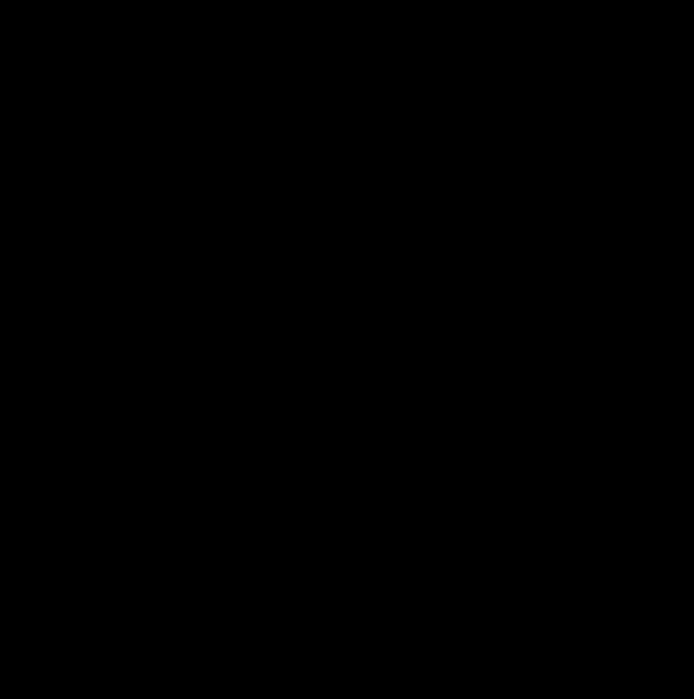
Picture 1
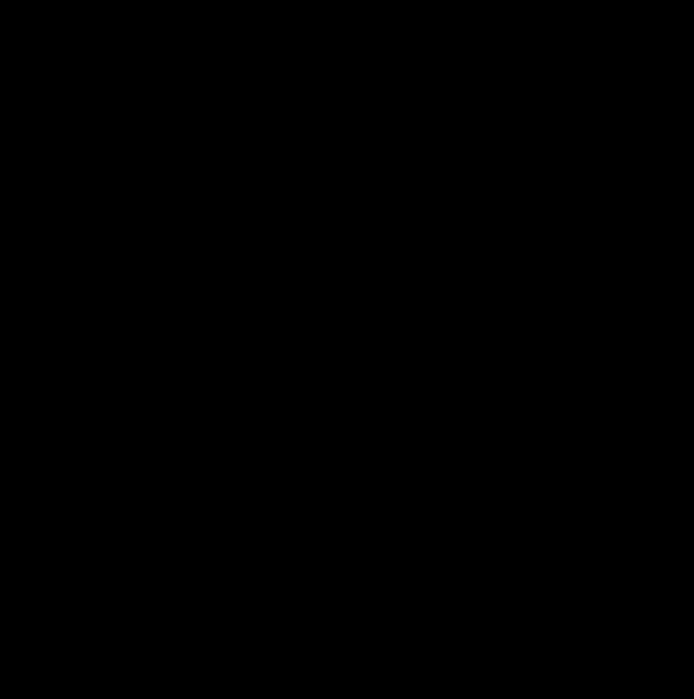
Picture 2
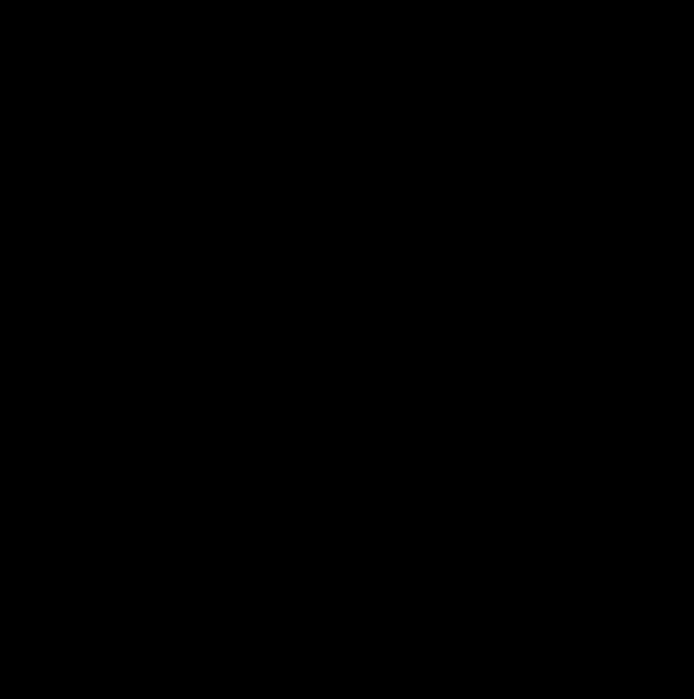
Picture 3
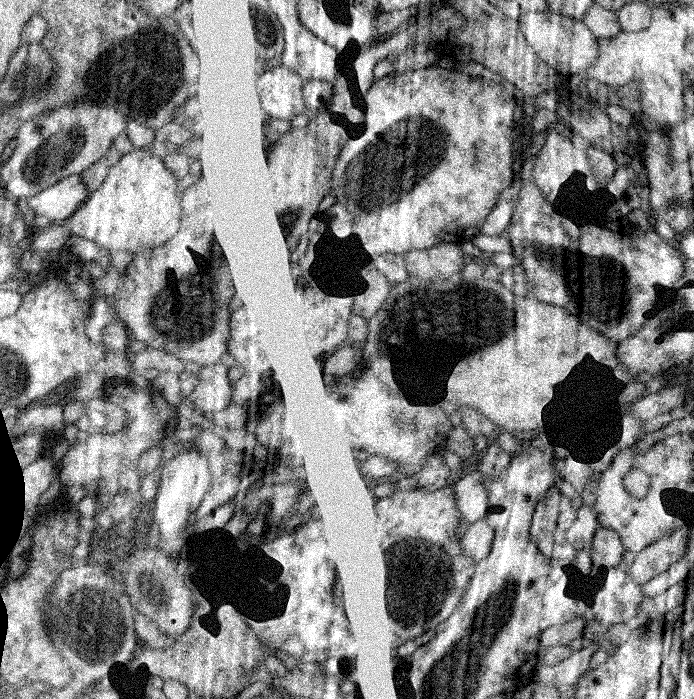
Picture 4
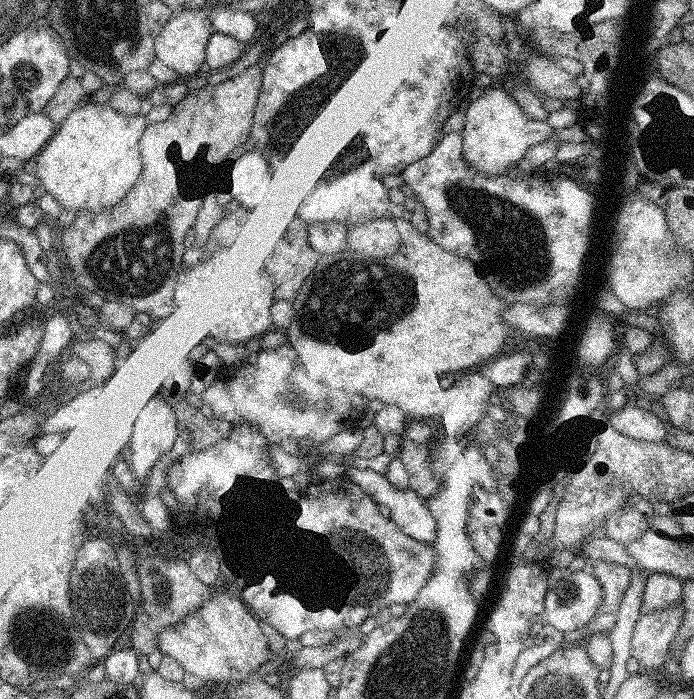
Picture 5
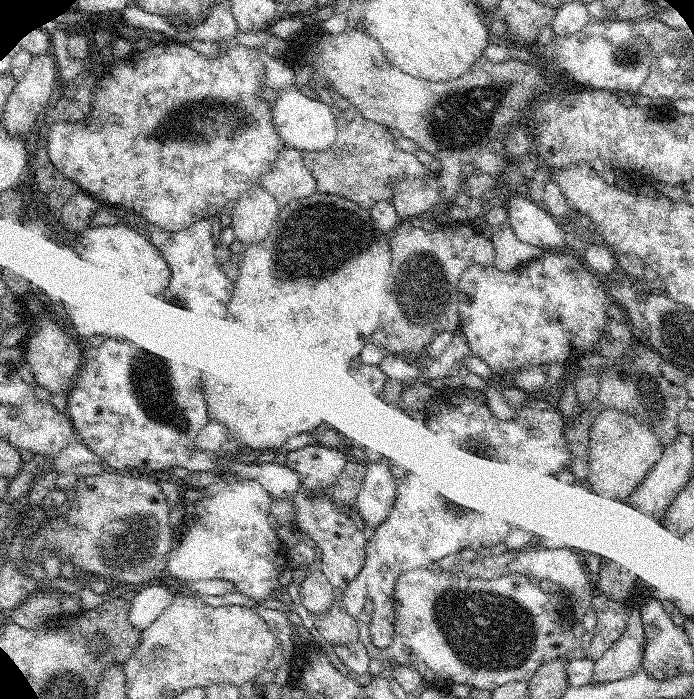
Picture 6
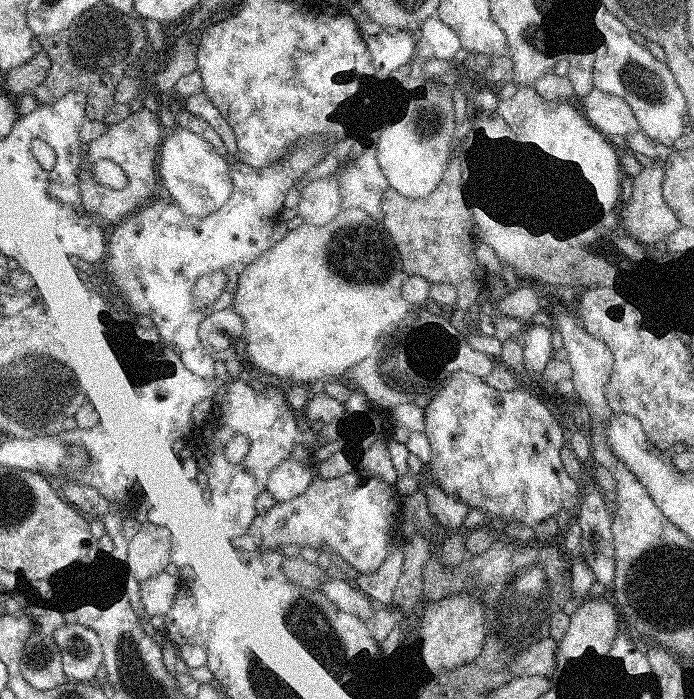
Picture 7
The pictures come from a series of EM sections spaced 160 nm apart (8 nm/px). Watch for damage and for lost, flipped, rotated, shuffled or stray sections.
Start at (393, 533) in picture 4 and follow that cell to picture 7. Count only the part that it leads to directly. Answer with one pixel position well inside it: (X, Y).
(349, 513)

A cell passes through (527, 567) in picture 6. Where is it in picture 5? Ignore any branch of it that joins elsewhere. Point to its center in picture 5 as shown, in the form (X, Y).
(309, 693)

